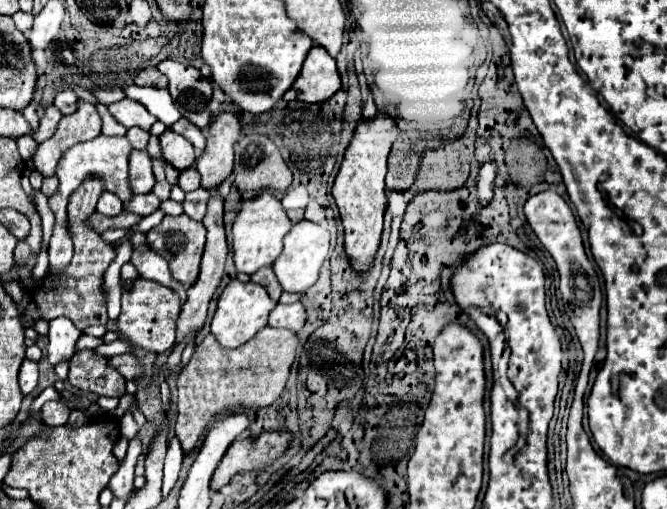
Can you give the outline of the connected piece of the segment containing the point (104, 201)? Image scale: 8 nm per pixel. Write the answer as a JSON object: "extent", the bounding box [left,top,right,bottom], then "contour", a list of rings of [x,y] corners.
{"extent":[97,191,123,217],"contour":[[[105,191],[105,193],[99,197],[97,211],[99,211],[101,215],[105,215],[105,217],[115,217],[115,215],[119,215],[119,213],[123,211],[123,203],[119,201],[119,197],[115,197],[113,193],[107,193],[107,191]]]}

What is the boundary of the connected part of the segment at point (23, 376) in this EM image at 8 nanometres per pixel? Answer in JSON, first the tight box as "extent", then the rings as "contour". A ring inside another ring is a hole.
{"extent":[19,359,39,395],"contour":[[[25,359],[21,369],[19,369],[19,387],[21,387],[23,395],[29,395],[37,387],[37,377],[39,377],[37,363]]]}

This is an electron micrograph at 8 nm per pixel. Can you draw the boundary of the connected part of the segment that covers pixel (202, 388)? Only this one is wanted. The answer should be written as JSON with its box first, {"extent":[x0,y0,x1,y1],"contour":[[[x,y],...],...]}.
{"extent":[175,327,299,451],"contour":[[[265,327],[251,341],[237,349],[223,349],[211,333],[197,345],[191,361],[181,369],[177,379],[177,423],[175,433],[185,451],[191,451],[203,429],[219,413],[241,407],[267,407],[279,399],[289,379],[289,369],[295,361],[299,337],[289,329]]]}

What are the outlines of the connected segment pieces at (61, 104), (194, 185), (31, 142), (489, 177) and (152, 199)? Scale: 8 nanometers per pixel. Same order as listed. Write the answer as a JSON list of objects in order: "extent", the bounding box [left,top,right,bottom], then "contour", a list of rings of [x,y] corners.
[{"extent":[55,91,79,115],"contour":[[[61,91],[57,97],[55,97],[55,107],[63,113],[63,115],[69,115],[77,109],[77,101],[79,97],[75,95],[75,91]]]},{"extent":[179,167,201,193],"contour":[[[189,167],[189,169],[181,171],[181,175],[179,175],[179,187],[185,193],[199,189],[201,187],[201,175],[199,175],[199,171],[195,167]]]},{"extent":[17,135,37,161],"contour":[[[25,135],[25,137],[19,137],[17,139],[17,145],[19,145],[19,153],[25,161],[29,161],[37,149],[37,141],[31,137],[31,135]]]},{"extent":[477,157,497,205],"contour":[[[487,157],[477,175],[477,199],[479,205],[489,205],[493,199],[493,183],[497,177],[497,165],[493,157]]]},{"extent":[125,193,161,215],"contour":[[[149,193],[149,195],[135,195],[131,199],[131,203],[125,205],[125,209],[135,211],[139,215],[151,215],[153,211],[159,209],[159,205],[161,205],[161,199],[157,195],[153,195],[153,193]]]}]

